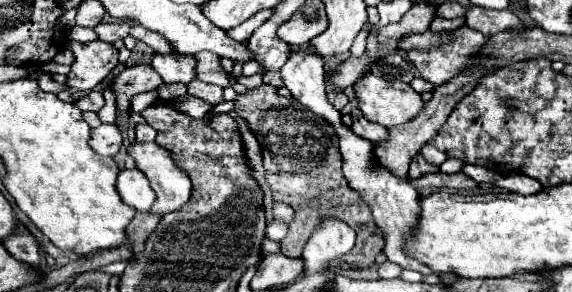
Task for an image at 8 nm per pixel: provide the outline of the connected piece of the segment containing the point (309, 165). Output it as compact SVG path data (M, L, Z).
M268 84L240 94L234 100L234 112L246 120L250 132L260 144L262 166L274 200L294 208L290 230L282 240L282 252L290 258L298 258L322 216L336 216L354 228L356 244L342 260L330 264L332 270L336 270L340 262L348 262L358 270L374 266L376 258L380 258L384 250L384 238L376 232L370 206L362 202L358 192L350 188L342 174L342 154L338 148L336 130L328 126L324 118L312 114L306 106L296 102L296 98L278 96L276 88Z

